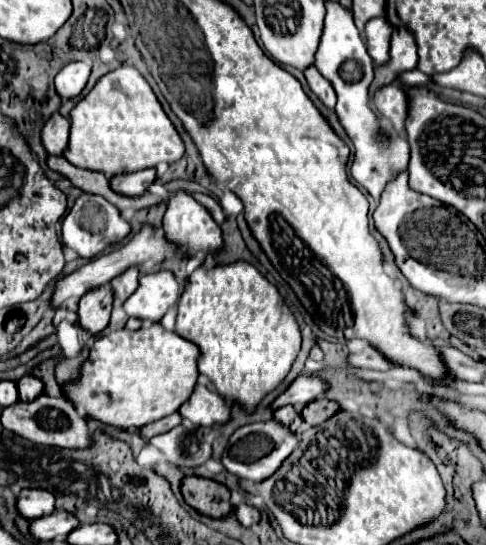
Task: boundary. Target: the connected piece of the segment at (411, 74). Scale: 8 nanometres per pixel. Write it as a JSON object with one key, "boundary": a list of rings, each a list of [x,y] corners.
{"boundary":[[[413,69],[413,71],[399,73],[399,81],[401,81],[401,83],[407,83],[407,85],[421,85],[421,83],[431,83],[429,75],[425,75],[425,73],[419,73],[419,69]]]}

